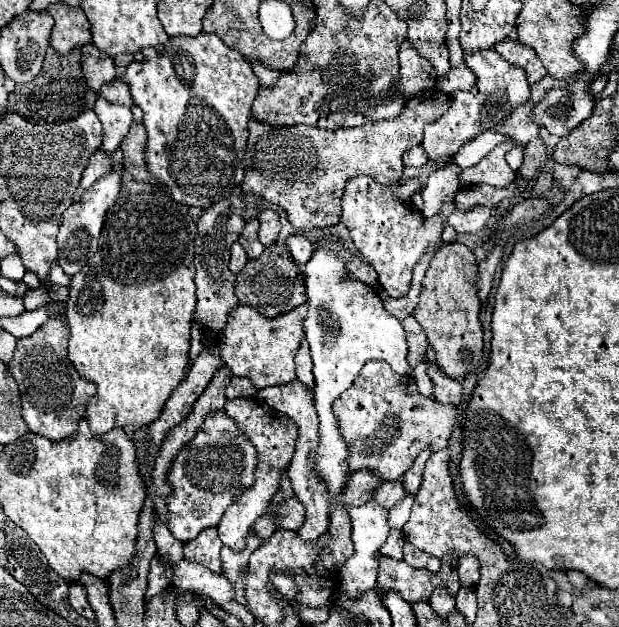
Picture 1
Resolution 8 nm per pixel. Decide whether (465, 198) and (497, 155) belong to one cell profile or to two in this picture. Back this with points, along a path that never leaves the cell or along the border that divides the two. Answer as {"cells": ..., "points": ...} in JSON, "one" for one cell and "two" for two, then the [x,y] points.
{"cells":"two","points":[[462,187],[489,184],[490,186],[495,186],[496,188],[504,188],[514,181]]}

